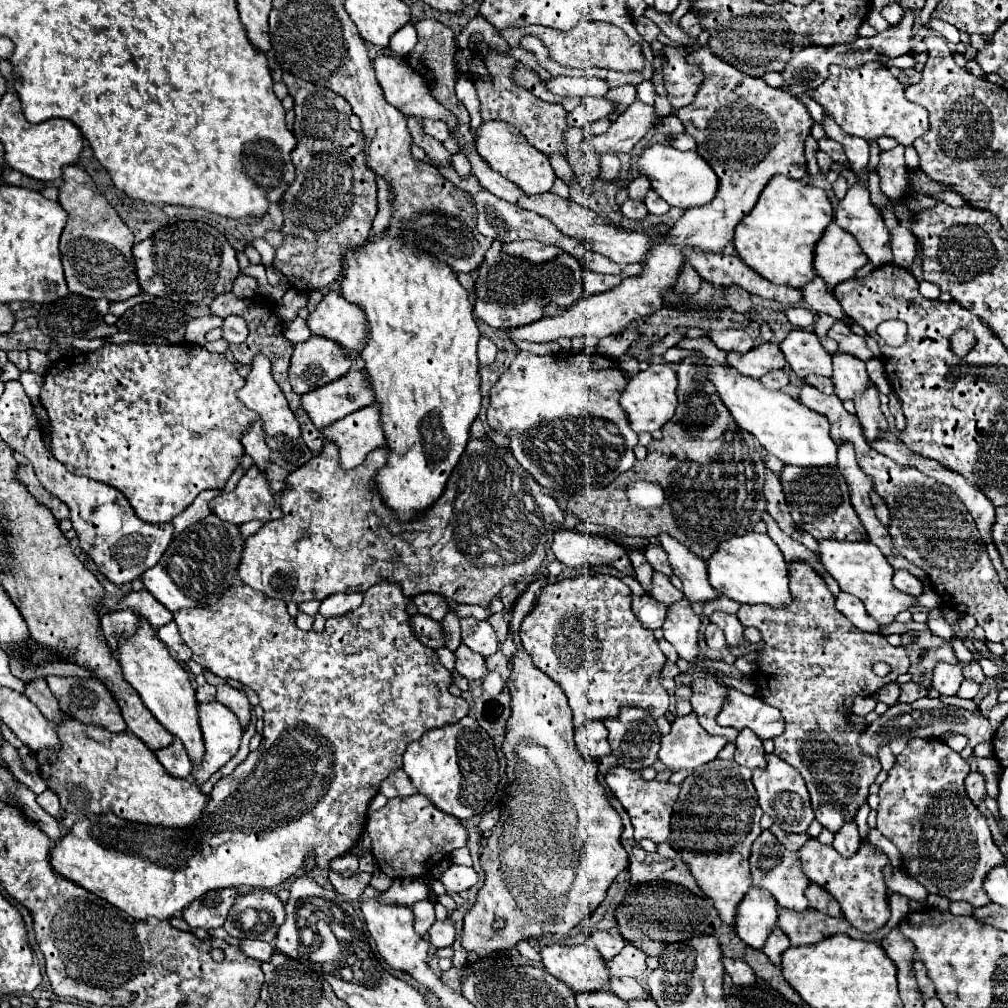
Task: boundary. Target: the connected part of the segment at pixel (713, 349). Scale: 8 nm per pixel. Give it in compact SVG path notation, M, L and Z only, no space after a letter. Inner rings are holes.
M702 337L702 339L682 339L678 343L678 347L688 347L690 351L700 351L704 357L710 357L710 359L720 359L720 363L726 365L726 353L720 351L708 337Z

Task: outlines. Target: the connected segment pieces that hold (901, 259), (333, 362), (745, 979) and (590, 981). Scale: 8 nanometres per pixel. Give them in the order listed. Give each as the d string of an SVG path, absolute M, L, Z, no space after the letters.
M902 225L890 229L888 233L890 233L890 249L894 253L894 263L898 267L908 269L912 265L914 255L916 255L916 239L914 239L914 235Z
M312 335L304 343L294 345L290 359L290 385L292 391L304 395L326 383L344 377L352 369L354 359L346 351L332 343L332 339Z
M724 957L724 959L722 959L722 963L724 963L726 973L732 977L732 981L734 981L736 985L752 985L752 983L756 981L754 971L750 969L750 965L748 965L746 961Z
M582 943L574 947L564 945L544 945L540 947L540 957L544 969L556 979L564 981L572 991L586 993L608 989L610 971L592 943Z

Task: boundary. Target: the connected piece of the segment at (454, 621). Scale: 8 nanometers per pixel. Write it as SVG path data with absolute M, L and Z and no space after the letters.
M448 613L441 621L445 633L445 646L452 652L461 644L460 619L455 613Z

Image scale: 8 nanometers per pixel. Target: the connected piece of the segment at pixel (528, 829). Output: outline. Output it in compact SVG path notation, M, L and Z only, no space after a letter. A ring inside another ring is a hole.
M520 597L512 609L510 619L510 633L518 651L512 657L512 673L508 679L508 689L512 695L512 715L506 721L506 735L502 743L508 785L500 803L500 819L480 853L480 863L486 879L482 889L478 891L476 903L472 905L472 909L468 909L464 917L462 933L462 947L468 953L476 953L478 957L486 957L492 951L510 951L516 947L518 941L536 935L566 935L574 925L584 921L584 917L602 903L616 875L628 867L628 853L620 843L620 815L614 811L604 787L596 779L596 763L584 759L574 743L574 725L566 695L554 679L550 679L532 663L530 655L524 651L518 639L520 623L530 613L534 601L536 599ZM494 919L504 919L506 927L502 931L494 931Z

